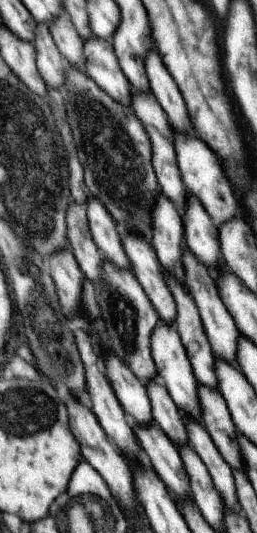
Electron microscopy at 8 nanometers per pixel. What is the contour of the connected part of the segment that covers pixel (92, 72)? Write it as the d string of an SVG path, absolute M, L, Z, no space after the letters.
M89 36L84 42L87 75L114 100L129 105L131 84L119 66L111 41Z

